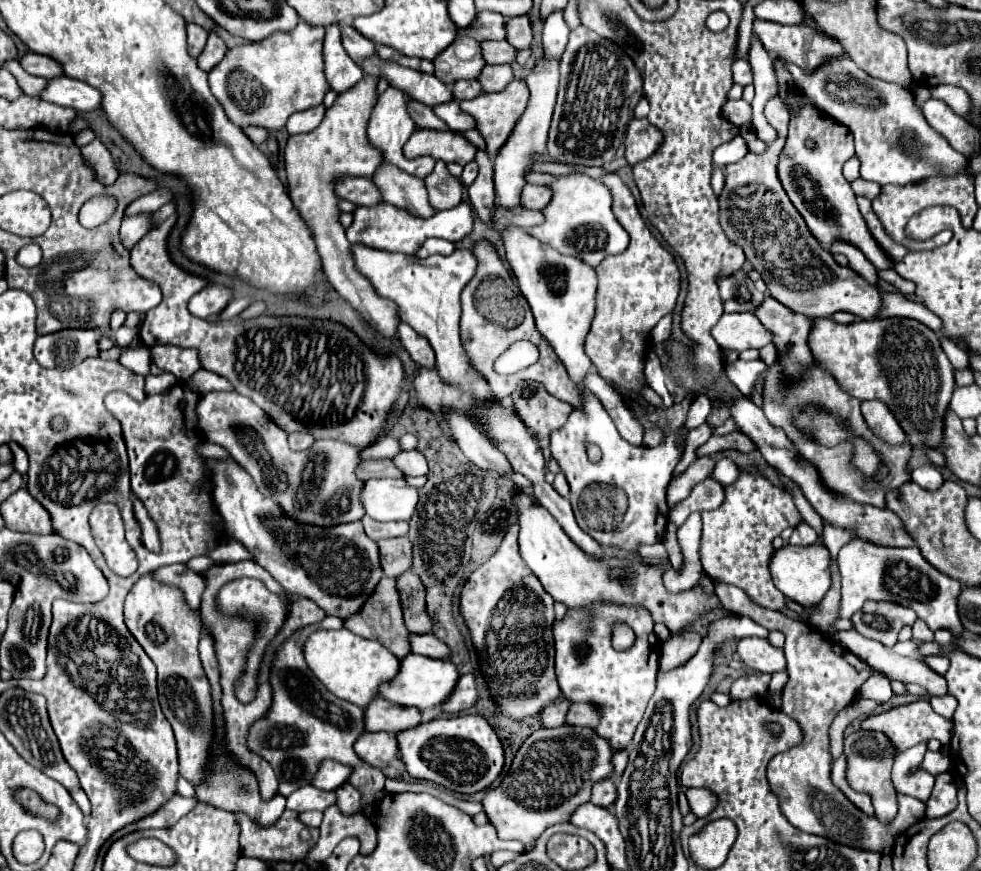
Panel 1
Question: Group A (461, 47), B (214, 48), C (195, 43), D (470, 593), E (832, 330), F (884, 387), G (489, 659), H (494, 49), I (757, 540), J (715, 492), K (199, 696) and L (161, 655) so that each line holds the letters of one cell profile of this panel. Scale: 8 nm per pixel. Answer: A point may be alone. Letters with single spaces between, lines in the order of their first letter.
A
B
C
D G
E F
H
I
J
K L

